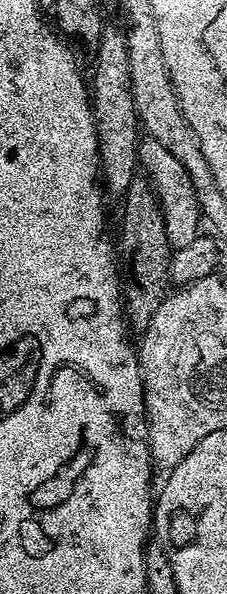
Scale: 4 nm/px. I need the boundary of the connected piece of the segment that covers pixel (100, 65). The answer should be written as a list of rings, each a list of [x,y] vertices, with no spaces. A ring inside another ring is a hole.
[[[112,28],[105,29],[96,50],[96,79],[91,79],[90,101],[92,117],[96,119],[96,152],[98,170],[103,185],[117,196],[128,192],[128,186],[138,174],[136,147],[140,138],[138,115],[132,97],[130,60],[128,59],[128,39]]]

